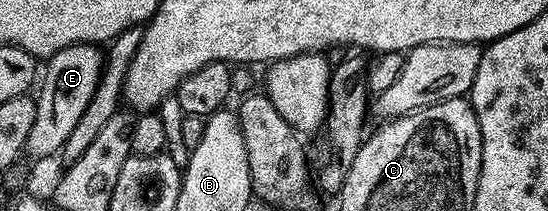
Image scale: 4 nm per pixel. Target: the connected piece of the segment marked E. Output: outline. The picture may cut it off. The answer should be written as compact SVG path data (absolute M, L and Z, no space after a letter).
M72 44L63 50L59 50L47 60L47 74L36 93L37 113L35 114L35 126L31 126L29 134L28 151L33 151L34 157L52 156L60 153L61 147L71 138L71 130L79 123L83 110L87 108L87 102L91 100L91 94L95 92L95 86L101 77L101 65L103 52L96 44Z

